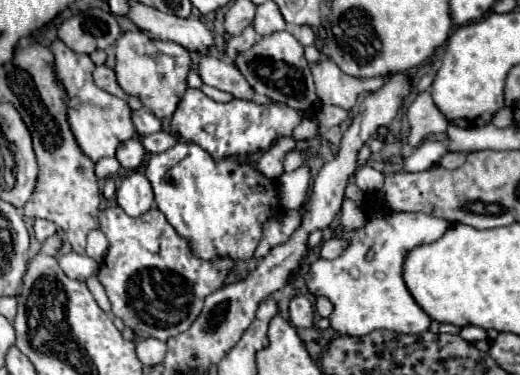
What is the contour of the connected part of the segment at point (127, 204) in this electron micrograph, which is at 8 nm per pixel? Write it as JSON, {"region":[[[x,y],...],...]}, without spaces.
{"region":[[[132,172],[126,176],[116,190],[116,202],[128,216],[140,216],[148,212],[154,204],[154,194],[148,178],[140,172]]]}

